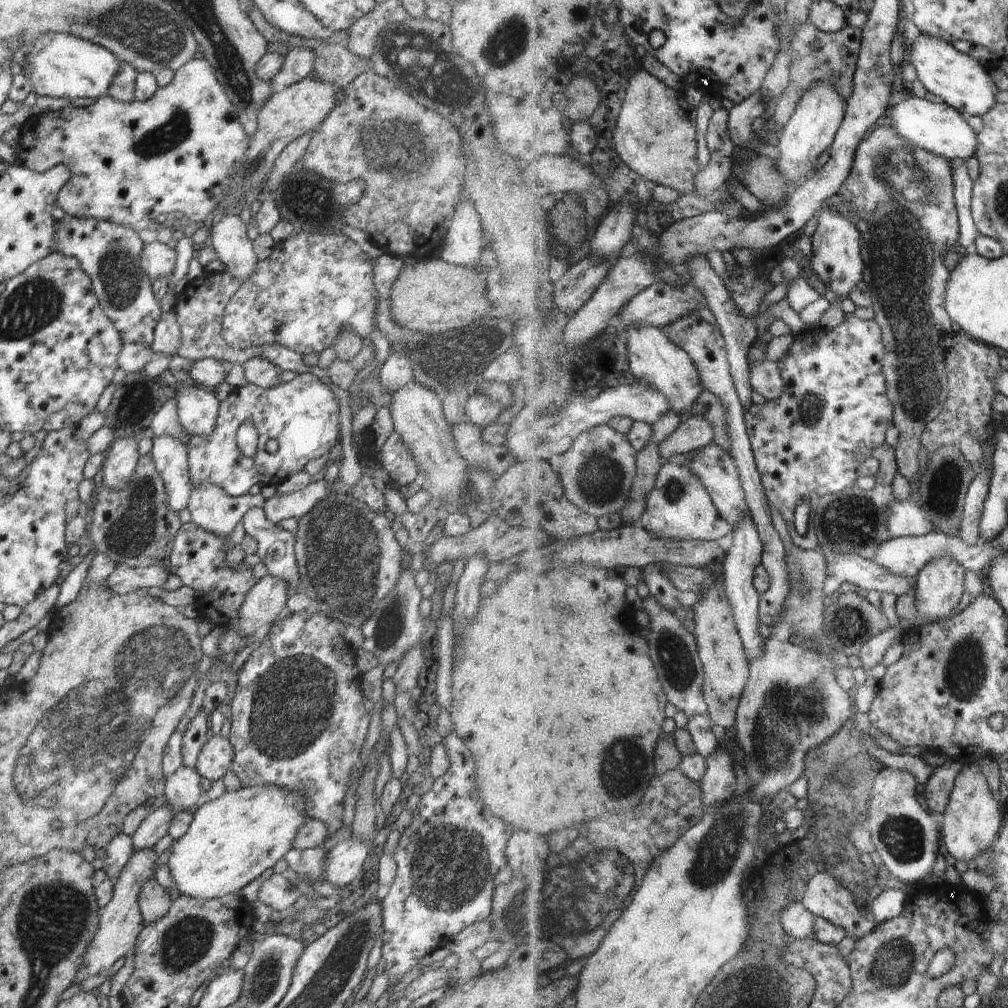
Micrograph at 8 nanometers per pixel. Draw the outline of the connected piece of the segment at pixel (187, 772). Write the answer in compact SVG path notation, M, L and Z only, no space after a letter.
M182 765L174 774L165 776L164 792L168 806L176 810L193 811L204 803L204 792L200 788L199 772Z

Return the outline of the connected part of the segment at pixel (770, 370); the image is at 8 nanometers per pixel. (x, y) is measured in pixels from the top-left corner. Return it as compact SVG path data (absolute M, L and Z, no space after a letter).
M768 358L763 363L752 365L751 369L753 388L767 401L778 400L785 394L786 381L779 363Z

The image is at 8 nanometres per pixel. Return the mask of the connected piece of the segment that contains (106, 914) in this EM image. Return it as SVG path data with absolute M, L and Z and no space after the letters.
M154 849L134 850L126 866L122 868L118 878L113 883L113 893L110 902L99 909L99 927L93 941L85 952L82 966L78 969L76 984L82 986L82 991L91 992L108 980L120 965L126 954L135 948L140 932L145 927L139 909L138 897L142 885L155 878L158 853Z

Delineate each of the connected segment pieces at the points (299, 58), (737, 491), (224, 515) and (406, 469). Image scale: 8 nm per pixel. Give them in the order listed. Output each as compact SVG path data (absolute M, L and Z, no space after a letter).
M306 46L292 48L284 57L282 68L271 80L271 89L274 93L282 92L287 86L315 74L314 48Z
M708 445L700 452L697 452L691 464L697 475L700 475L705 482L706 488L709 488L718 510L729 520L732 526L736 527L751 516L751 504L742 477L740 477L737 462L726 450L722 450L722 446Z
M191 482L190 488L187 508L191 520L200 528L221 537L230 536L244 514L252 507L265 505L261 494L233 497L211 482L199 485Z
M396 431L392 432L382 445L379 460L390 480L400 486L410 484L420 474L414 457Z

